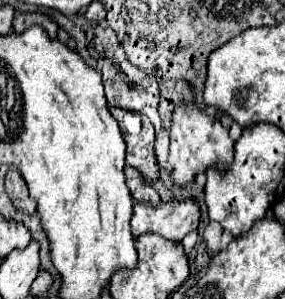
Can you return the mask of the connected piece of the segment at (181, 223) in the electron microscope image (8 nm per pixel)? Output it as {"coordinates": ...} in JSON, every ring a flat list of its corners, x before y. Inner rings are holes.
{"coordinates":[[192,199,166,205,146,205,136,203,132,215,132,235,134,239,144,233,158,233,170,241,182,241,188,233,196,231,200,223,198,203]]}

